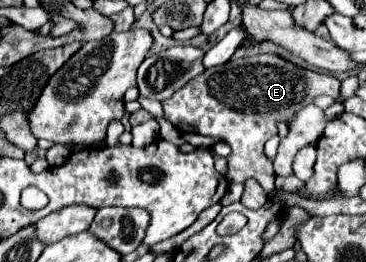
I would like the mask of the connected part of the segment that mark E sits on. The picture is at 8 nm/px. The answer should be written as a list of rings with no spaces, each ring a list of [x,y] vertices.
[[[257,54],[237,60],[233,58],[221,66],[205,70],[161,104],[165,116],[179,132],[199,132],[231,146],[226,174],[229,182],[243,184],[247,178],[257,178],[267,192],[273,192],[275,172],[273,164],[263,154],[263,144],[277,136],[279,122],[289,124],[301,108],[313,104],[321,94],[339,100],[341,82],[329,74],[299,68],[275,54]]]

